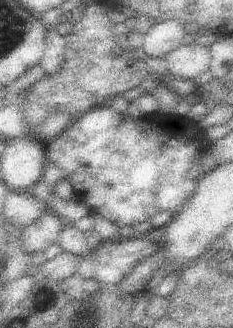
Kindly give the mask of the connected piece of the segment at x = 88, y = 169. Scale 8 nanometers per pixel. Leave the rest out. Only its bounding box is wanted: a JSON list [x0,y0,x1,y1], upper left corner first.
[46,104,207,232]

